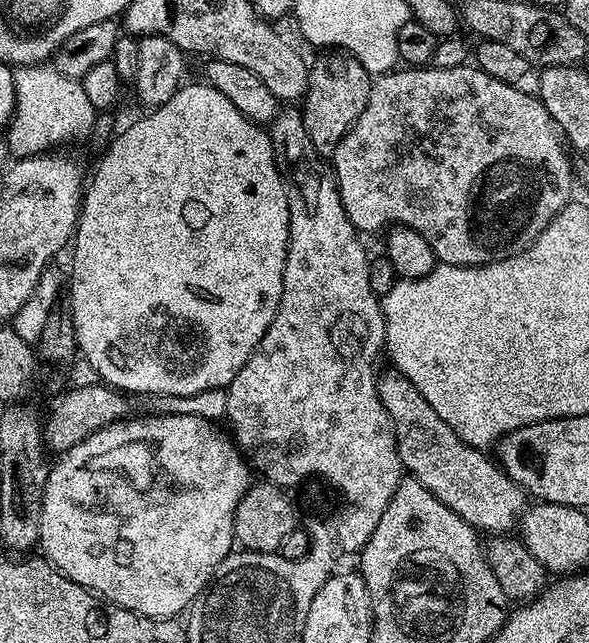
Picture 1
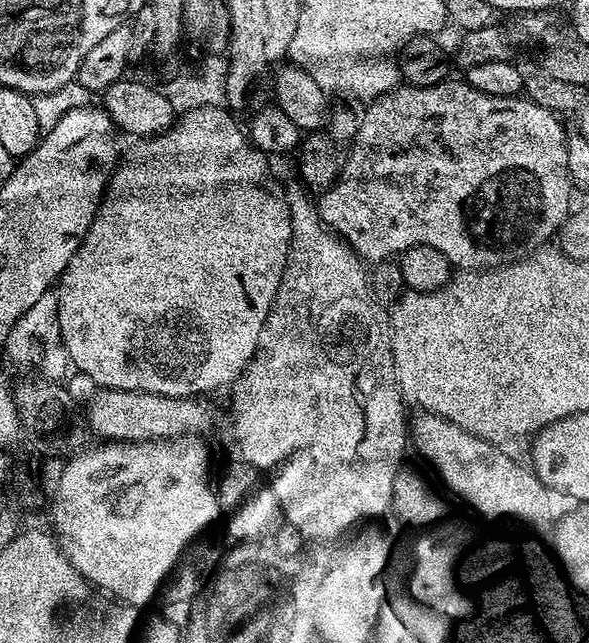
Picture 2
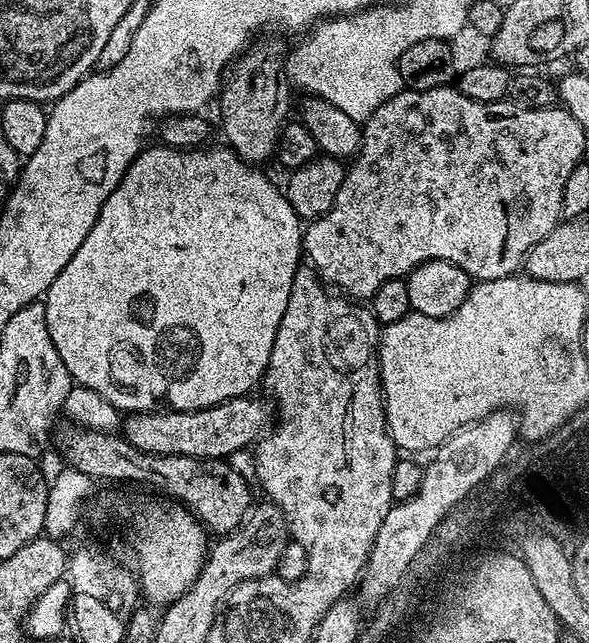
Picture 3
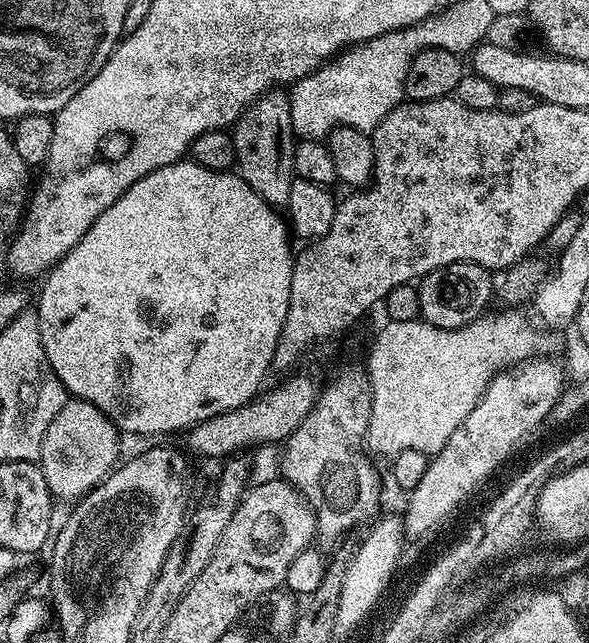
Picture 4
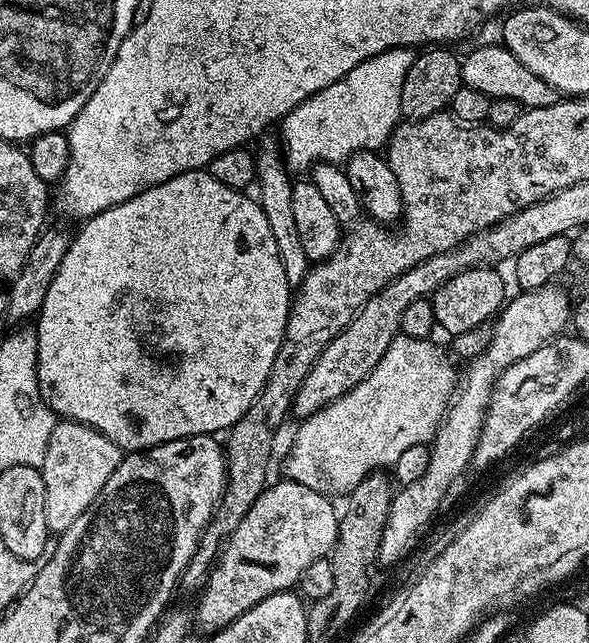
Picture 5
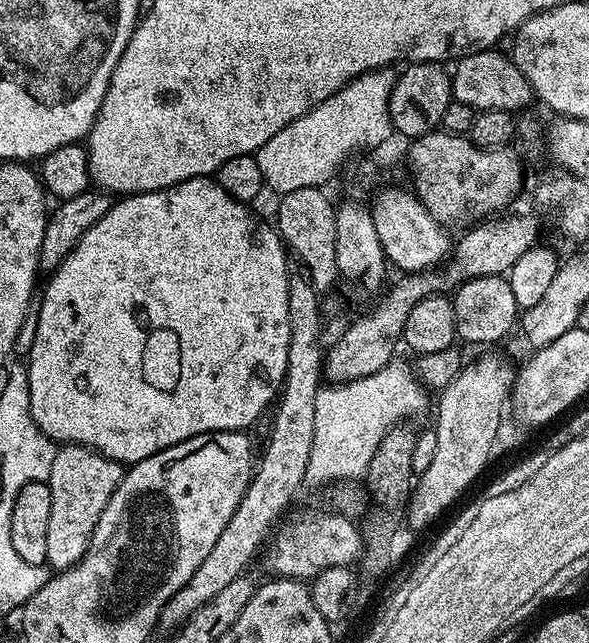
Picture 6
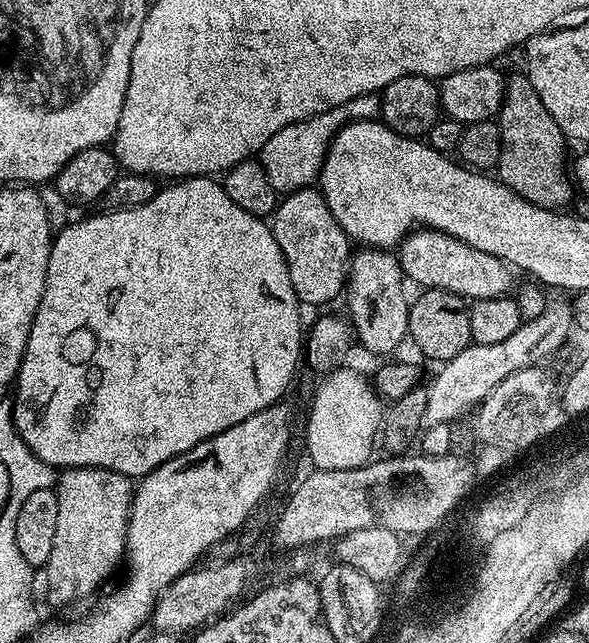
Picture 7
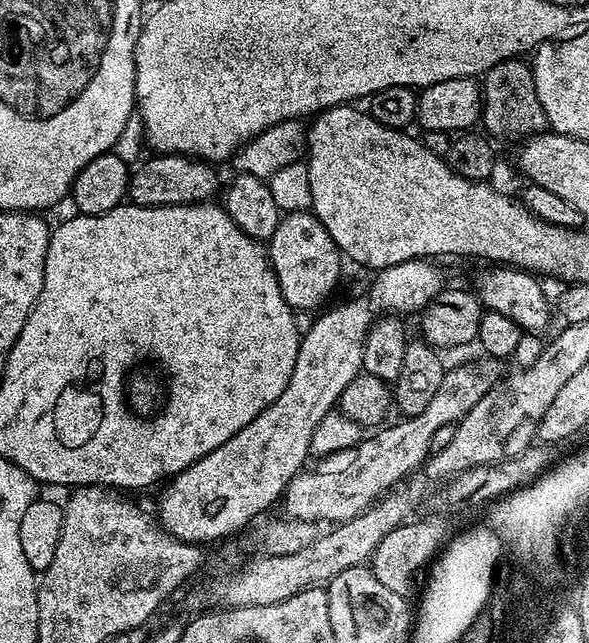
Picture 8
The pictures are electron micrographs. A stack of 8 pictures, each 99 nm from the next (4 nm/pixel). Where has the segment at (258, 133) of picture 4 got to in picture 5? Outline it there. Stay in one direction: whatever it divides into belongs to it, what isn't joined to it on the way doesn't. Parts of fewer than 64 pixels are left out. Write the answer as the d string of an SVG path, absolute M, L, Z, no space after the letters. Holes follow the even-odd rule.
M272 134L265 135L259 144L260 149L255 149L254 152L256 161L254 188L255 191L260 191L258 203L260 209L266 214L266 222L270 222L271 232L274 233L274 246L278 246L278 258L282 258L282 270L286 270L288 287L295 290L302 286L310 261L306 250L302 250L302 238L298 238L298 226L294 226L294 202L292 201L294 180L289 173L288 165L284 162L284 153L277 137Z

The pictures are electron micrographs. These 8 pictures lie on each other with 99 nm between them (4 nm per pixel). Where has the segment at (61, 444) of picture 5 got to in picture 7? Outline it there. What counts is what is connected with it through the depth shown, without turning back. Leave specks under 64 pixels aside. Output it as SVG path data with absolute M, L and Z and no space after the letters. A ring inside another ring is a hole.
M65 468L56 477L54 491L58 498L58 522L54 529L54 547L50 549L46 565L48 596L56 604L72 604L87 596L95 597L111 578L112 571L119 564L121 567L126 556L128 511L132 509L134 480L105 468Z

